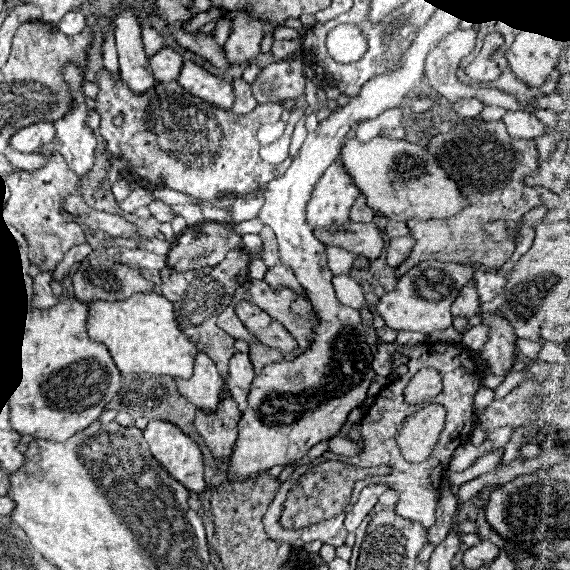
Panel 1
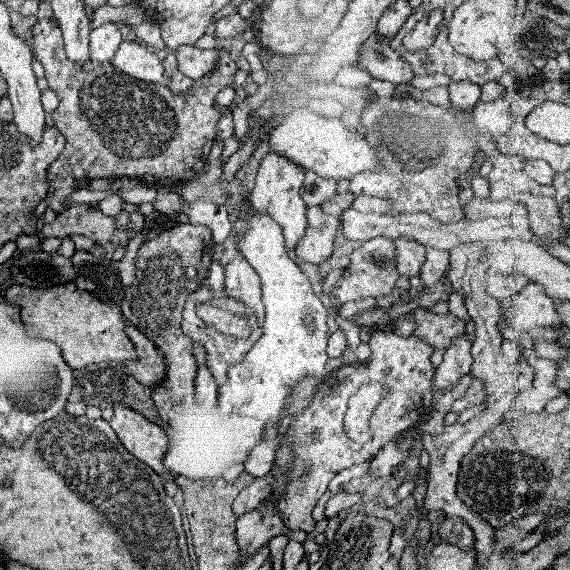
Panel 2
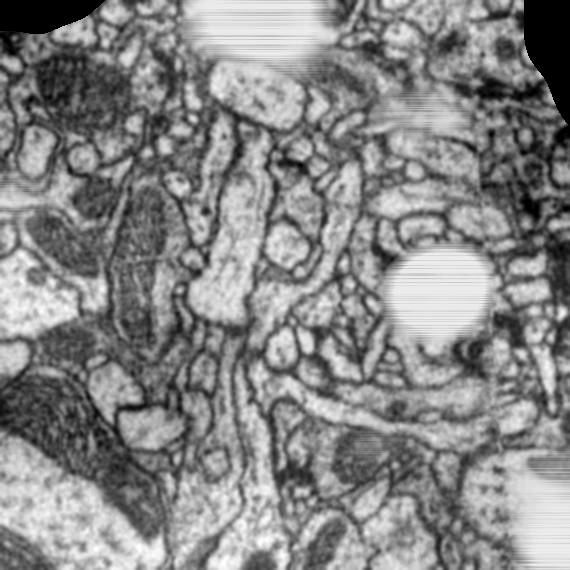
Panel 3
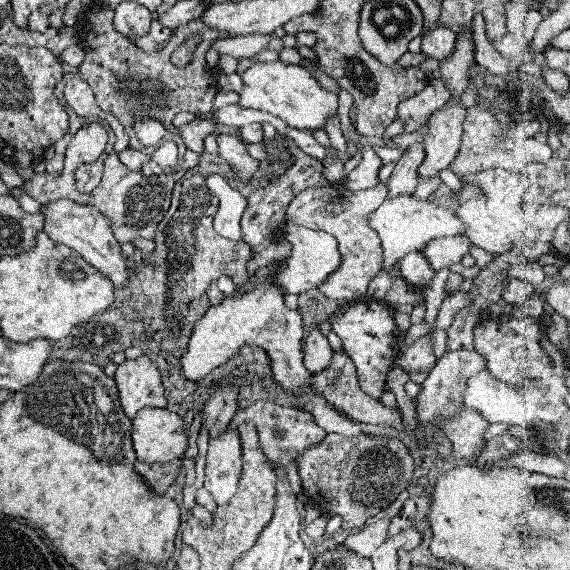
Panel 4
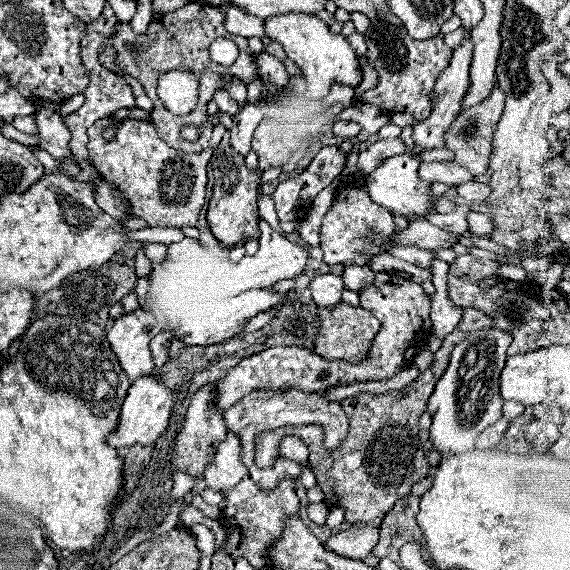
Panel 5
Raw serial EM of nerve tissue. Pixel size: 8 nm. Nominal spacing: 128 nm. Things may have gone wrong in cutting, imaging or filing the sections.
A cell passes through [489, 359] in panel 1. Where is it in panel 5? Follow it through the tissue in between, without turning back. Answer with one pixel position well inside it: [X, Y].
[565, 374]

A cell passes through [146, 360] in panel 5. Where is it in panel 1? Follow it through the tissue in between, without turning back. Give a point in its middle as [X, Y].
[184, 461]

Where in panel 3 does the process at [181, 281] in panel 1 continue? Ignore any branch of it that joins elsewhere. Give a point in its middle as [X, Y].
[146, 268]

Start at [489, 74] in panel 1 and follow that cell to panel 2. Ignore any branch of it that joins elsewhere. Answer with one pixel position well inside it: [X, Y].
[424, 36]

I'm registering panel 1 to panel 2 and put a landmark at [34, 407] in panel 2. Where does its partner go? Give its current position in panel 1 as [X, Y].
[72, 408]

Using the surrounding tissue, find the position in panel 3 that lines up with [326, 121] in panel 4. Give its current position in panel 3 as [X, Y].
[274, 103]

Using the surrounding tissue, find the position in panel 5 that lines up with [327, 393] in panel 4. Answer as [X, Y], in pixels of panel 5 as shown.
[352, 370]

